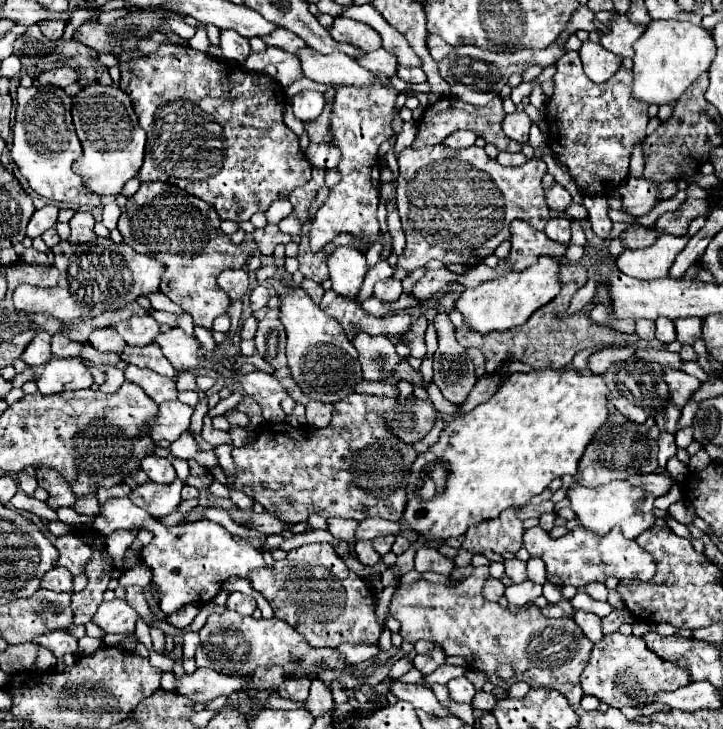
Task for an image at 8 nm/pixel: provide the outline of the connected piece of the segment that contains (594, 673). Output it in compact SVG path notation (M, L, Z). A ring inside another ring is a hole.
M619 631L605 635L599 643L593 645L587 667L581 673L583 691L587 695L595 695L599 701L617 709L635 707L635 701L643 701L647 693L675 691L689 683L691 679L685 669L679 669L677 665L671 665L659 659L655 653L651 653L645 647L645 641L641 637L635 637L635 635L627 637L627 635L621 635Z

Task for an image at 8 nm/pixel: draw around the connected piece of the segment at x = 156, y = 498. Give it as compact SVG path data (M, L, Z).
M175 479L169 485L159 485L159 483L147 481L145 485L131 491L129 499L137 507L149 511L153 517L165 517L165 515L177 511L179 503L181 503L181 487L183 487L183 481L179 481L179 479Z

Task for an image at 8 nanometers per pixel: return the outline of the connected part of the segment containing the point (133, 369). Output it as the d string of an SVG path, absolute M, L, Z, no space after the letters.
M127 365L125 369L125 379L139 385L155 403L163 403L169 399L177 399L177 389L175 381L169 377L163 377L151 369L137 367L137 365Z

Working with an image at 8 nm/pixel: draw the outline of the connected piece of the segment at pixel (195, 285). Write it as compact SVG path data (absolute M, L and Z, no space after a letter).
M161 181L141 183L139 191L129 197L117 225L123 243L163 263L161 291L173 303L181 305L193 317L195 325L207 329L211 329L213 319L223 315L231 303L227 293L217 287L217 275L223 269L243 269L249 259L241 245L235 245L219 225L221 219L213 205Z

